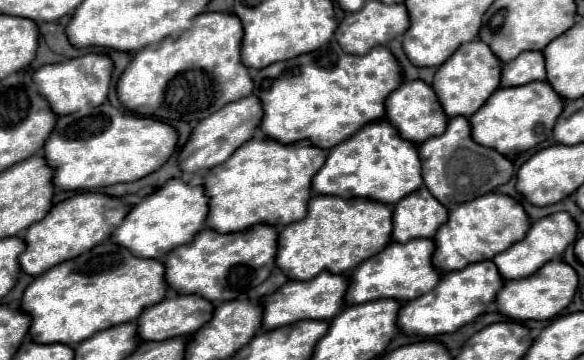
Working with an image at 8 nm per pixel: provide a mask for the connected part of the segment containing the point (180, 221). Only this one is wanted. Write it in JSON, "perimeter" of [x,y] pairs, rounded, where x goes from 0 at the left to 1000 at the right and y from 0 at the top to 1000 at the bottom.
{"perimeter":[[[291,497],[264,542],[253,542],[243,564],[229,569],[209,625],[195,636],[192,669],[223,692],[233,714],[277,725],[277,708],[284,708],[284,697],[295,697],[298,686],[308,686],[312,675],[325,675],[325,664],[332,664],[332,653],[353,619],[356,586],[360,553],[346,514],[325,514],[318,497]]]}

